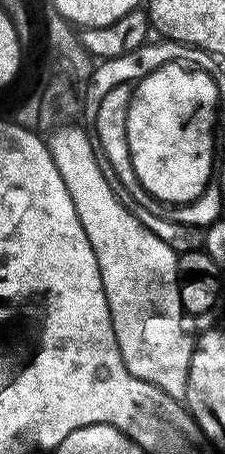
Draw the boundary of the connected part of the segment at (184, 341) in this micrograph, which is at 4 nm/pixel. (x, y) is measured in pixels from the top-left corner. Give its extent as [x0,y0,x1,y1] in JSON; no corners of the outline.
[47,125,195,396]

